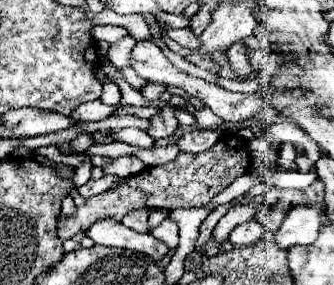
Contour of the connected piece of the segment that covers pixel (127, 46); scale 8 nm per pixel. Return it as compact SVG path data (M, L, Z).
M130 35L112 44L108 50L108 59L117 69L130 67L130 55L136 40Z

